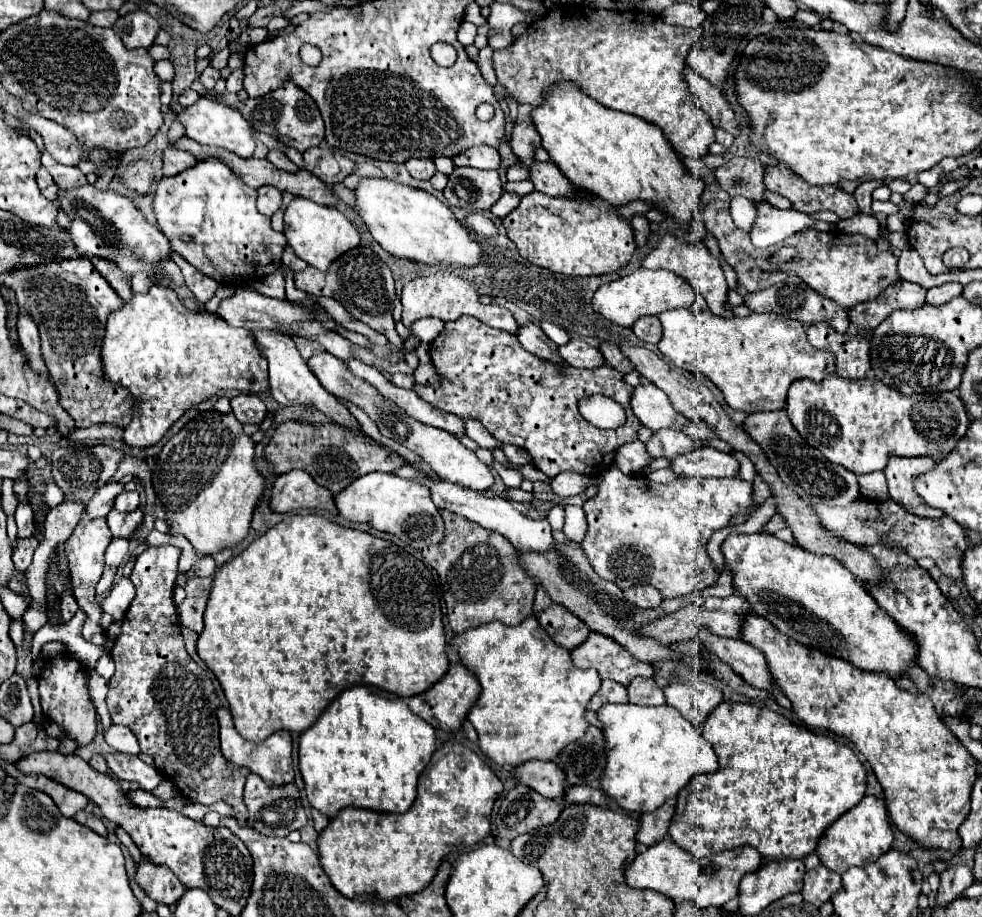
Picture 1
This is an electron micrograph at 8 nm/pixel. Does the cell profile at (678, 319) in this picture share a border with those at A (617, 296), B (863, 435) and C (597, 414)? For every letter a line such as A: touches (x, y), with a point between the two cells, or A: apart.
A: touches (673, 309)
B: touches (802, 379)
C: apart

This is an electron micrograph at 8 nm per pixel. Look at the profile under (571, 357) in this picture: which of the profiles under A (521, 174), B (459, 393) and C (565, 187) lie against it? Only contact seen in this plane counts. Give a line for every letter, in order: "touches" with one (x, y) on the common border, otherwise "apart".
A: apart
B: touches (586, 367)
C: apart

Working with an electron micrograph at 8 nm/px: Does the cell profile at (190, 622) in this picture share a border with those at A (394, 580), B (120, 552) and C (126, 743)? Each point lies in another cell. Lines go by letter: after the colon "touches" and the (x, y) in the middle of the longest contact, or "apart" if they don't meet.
A: touches (205, 606)
B: apart
C: apart

